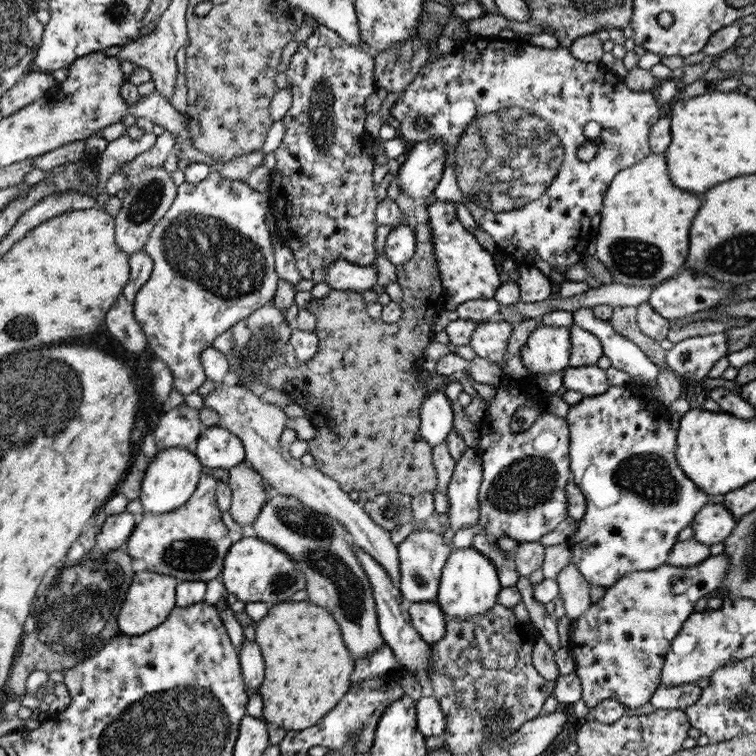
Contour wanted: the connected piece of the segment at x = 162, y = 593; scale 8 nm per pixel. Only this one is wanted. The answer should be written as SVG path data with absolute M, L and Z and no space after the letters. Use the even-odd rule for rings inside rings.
M145 570L134 574L133 583L126 592L125 601L121 612L117 616L118 627L121 634L127 636L141 636L154 628L161 627L173 609L177 606L177 586L179 581L176 577L162 575Z

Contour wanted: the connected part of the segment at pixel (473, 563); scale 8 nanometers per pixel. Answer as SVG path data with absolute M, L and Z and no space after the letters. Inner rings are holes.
M474 547L455 549L446 560L440 578L440 590L436 603L442 608L446 619L459 618L468 621L477 614L490 611L502 591L496 566Z

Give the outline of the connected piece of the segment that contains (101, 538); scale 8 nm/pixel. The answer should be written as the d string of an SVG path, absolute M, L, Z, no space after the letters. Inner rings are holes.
M127 510L108 516L97 534L96 546L104 552L126 548L128 537L133 533L138 517Z

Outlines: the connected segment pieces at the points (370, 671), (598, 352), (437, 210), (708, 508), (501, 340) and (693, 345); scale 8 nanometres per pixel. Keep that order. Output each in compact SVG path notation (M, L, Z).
M384 643L376 652L356 660L350 682L360 684L367 680L374 680L382 674L392 672L396 668L399 668L398 659L394 656L392 649Z
M573 324L570 328L569 367L594 366L603 355L602 345L597 336Z
M436 200L427 206L428 225L432 229L433 253L437 260L443 288L443 306L456 310L467 300L493 298L504 282L496 269L494 254L482 247L476 237L460 223L457 206L452 201Z
M708 502L691 522L694 538L706 546L725 541L738 519L724 506L723 503Z
M508 321L483 322L473 331L469 345L480 358L503 366L512 331Z
M724 332L718 334L708 334L706 336L693 336L674 343L670 350L667 350L667 368L680 378L700 381L706 378L708 372L714 368L715 364L726 354L728 348L728 337Z

